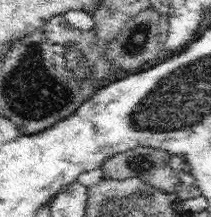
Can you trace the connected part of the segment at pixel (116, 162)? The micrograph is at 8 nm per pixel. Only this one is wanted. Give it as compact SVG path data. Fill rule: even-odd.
M137 146L128 152L111 156L107 162L103 162L101 170L105 178L116 181L141 178L153 189L174 197L180 177L169 165L169 160L170 155L162 149Z

